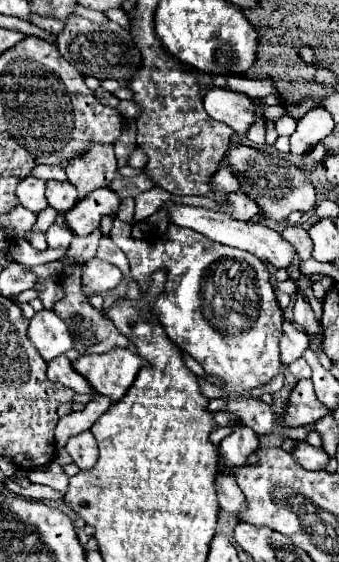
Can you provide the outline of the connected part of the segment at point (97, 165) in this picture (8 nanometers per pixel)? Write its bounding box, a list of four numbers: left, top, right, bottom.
[65,146,117,198]

